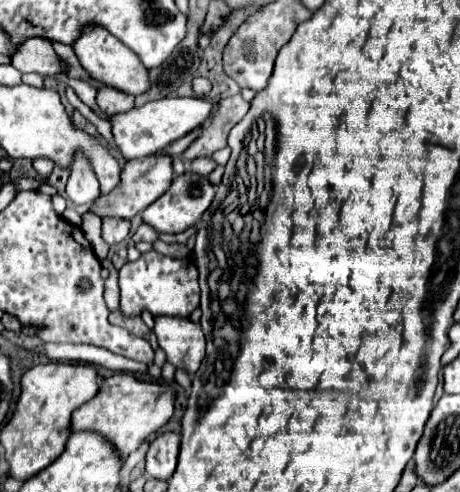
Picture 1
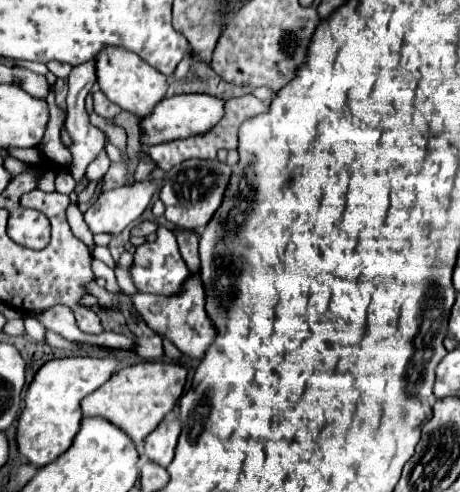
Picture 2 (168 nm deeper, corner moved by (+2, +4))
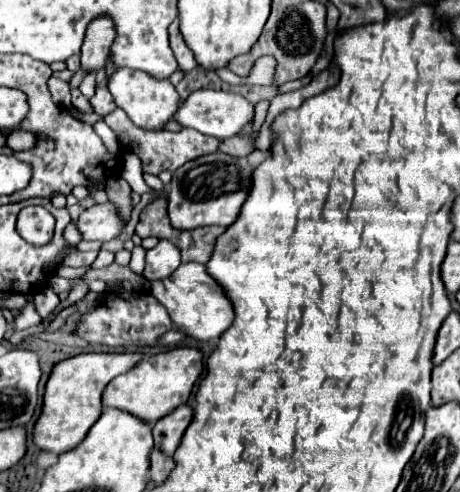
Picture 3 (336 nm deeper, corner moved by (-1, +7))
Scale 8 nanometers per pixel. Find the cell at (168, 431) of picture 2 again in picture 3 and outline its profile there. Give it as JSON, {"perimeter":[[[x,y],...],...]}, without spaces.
{"perimeter":[[[180,405],[170,415],[162,417],[160,421],[156,421],[156,425],[152,427],[154,447],[160,449],[162,453],[174,455],[174,451],[176,451],[184,431],[186,431],[190,419],[192,419],[192,407]]]}

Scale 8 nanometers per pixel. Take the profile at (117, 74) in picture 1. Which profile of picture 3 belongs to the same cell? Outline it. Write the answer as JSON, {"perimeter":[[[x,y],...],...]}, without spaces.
{"perimeter":[[[118,67],[116,73],[110,75],[108,79],[108,91],[114,97],[114,103],[126,111],[126,115],[134,121],[134,125],[148,129],[148,131],[158,131],[162,129],[164,123],[172,119],[180,105],[180,97],[172,83],[168,79],[156,79],[140,69],[128,69],[128,67]]]}

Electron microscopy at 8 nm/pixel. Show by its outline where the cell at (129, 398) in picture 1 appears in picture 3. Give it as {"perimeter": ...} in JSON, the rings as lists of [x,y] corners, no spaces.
{"perimeter":[[[178,347],[152,357],[142,359],[130,371],[112,379],[102,393],[106,407],[116,407],[132,413],[140,421],[154,425],[164,415],[172,413],[178,405],[184,405],[192,393],[196,379],[202,373],[202,353],[194,347]]]}

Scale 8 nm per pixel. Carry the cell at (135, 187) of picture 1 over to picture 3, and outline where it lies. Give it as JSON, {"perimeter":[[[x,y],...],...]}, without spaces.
{"perimeter":[[[112,201],[88,207],[78,217],[78,229],[82,231],[84,239],[96,239],[102,243],[118,237],[124,231],[124,227],[126,221]]]}

